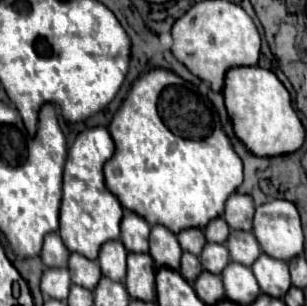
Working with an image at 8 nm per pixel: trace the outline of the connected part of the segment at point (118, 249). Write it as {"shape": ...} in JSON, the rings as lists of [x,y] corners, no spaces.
{"shape":[[[108,241],[100,249],[98,263],[102,269],[102,275],[112,281],[124,281],[126,279],[126,249],[122,241]]]}

